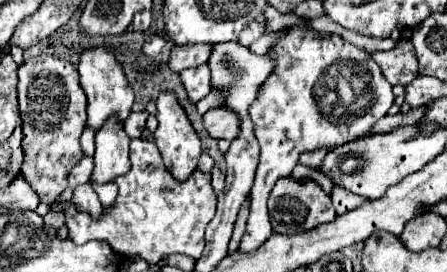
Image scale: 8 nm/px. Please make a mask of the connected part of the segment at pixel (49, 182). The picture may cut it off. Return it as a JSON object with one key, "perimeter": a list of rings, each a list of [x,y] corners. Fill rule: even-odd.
{"perimeter":[[[38,55],[28,61],[24,61],[18,69],[18,105],[20,105],[20,117],[22,117],[22,151],[24,151],[24,163],[22,163],[22,177],[40,197],[40,203],[54,203],[60,193],[68,187],[68,173],[72,167],[84,157],[80,147],[80,135],[86,127],[86,95],[80,85],[80,75],[76,67],[64,59],[58,59],[54,55]]]}

